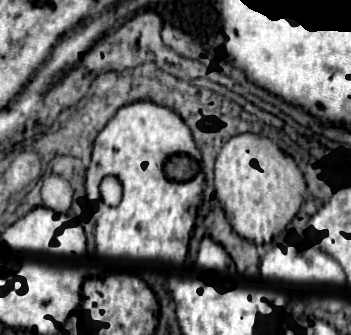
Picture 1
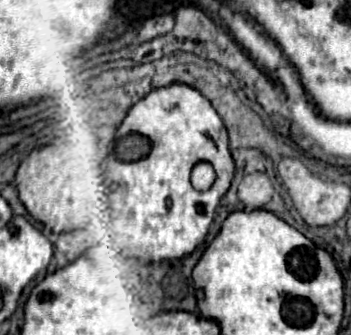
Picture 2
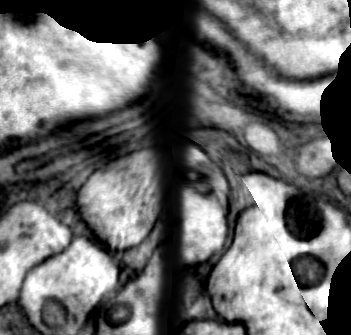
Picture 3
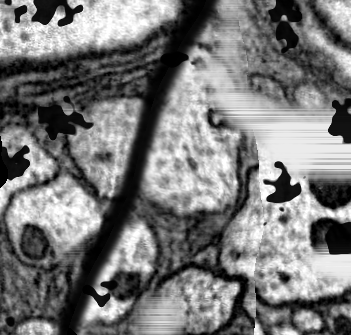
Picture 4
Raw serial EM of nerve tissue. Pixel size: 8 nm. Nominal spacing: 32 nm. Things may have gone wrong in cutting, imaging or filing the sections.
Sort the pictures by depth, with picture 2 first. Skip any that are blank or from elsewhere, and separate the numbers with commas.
2, 1, 3, 4

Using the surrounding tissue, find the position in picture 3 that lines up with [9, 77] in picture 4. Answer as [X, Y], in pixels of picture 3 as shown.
[3, 157]

